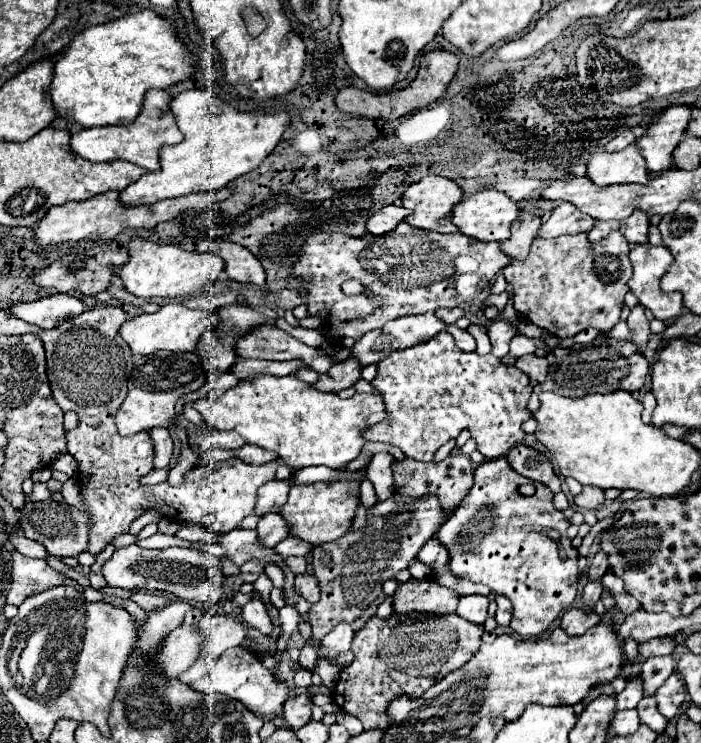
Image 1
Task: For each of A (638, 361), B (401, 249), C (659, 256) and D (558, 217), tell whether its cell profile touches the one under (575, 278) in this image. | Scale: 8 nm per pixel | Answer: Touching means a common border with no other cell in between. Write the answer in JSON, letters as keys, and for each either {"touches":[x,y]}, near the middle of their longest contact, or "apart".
{"A":"apart","B":{"touches":[506,266]},"C":{"touches":[631,268]},"D":{"touches":[560,235]}}

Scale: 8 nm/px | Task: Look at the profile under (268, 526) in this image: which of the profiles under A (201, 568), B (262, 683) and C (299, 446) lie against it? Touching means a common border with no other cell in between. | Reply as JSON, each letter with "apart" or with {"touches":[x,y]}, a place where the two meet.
{"A":"apart","B":"apart","C":"apart"}

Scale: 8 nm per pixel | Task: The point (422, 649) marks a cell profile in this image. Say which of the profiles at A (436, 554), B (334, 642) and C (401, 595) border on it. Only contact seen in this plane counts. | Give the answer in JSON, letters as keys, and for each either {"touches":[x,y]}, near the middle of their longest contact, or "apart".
{"A":"apart","B":{"touches":[351,641]},"C":{"touches":[438,614]}}

